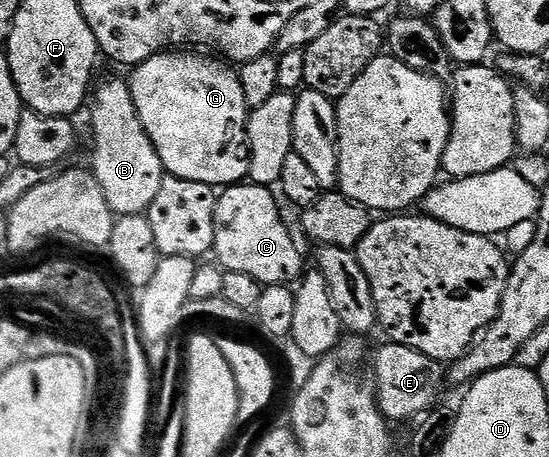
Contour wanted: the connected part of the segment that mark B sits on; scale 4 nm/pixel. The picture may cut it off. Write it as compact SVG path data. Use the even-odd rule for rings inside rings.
M123 79L109 80L92 97L93 100L93 177L99 182L111 210L117 216L139 216L148 213L159 182L166 176L155 146L143 128L131 90Z

